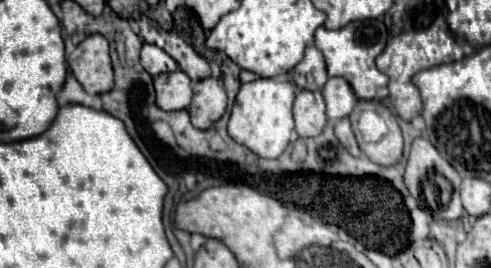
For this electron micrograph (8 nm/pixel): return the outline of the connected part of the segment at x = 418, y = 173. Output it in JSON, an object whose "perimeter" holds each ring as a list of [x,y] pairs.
{"perimeter":[[[426,138],[414,140],[404,172],[404,184],[412,196],[418,196],[422,192],[420,182],[428,174],[428,168],[432,168],[438,162],[438,158],[440,158],[438,150]]]}

